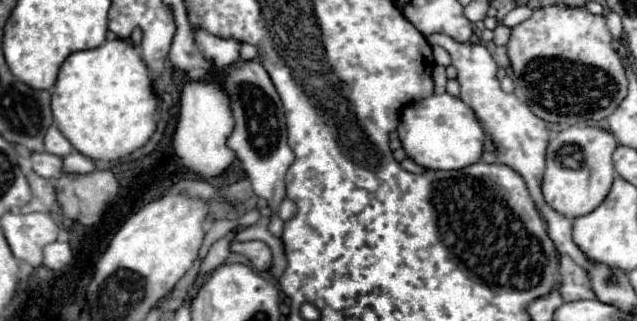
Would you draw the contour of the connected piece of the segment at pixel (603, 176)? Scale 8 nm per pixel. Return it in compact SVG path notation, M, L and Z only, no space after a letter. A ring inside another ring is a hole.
M570 126L558 132L548 144L546 174L542 180L544 200L568 218L578 218L582 214L592 212L612 188L616 176L612 166L612 154L616 146L616 138L608 130L596 126Z

